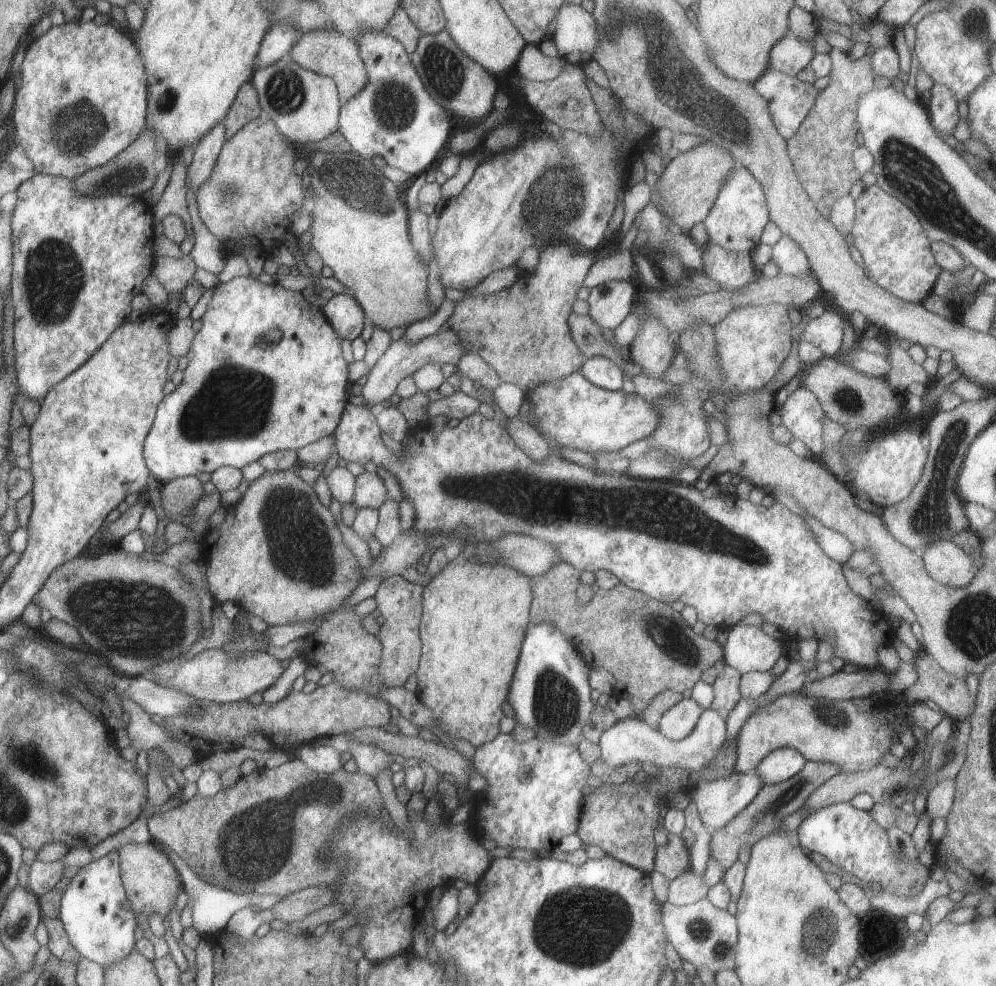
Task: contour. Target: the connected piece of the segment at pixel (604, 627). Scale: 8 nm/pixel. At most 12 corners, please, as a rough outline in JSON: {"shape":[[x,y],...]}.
{"shape":[[566,561],[530,577],[548,622],[636,714],[724,659],[665,602],[618,584],[580,607]]}

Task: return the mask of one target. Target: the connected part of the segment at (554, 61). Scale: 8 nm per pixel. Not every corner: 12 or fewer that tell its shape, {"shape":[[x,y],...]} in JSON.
{"shape":[[540,47],[522,50],[517,74],[530,81],[549,81],[564,72],[566,61],[549,57]]}

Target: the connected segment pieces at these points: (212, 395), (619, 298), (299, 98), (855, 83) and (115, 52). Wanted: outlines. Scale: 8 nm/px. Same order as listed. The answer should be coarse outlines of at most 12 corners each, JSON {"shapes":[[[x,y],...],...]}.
{"shapes":[[[217,284],[150,474],[333,434],[341,338],[300,291]],[[630,281],[590,289],[588,316],[616,330],[637,305]],[[286,56],[256,68],[261,110],[292,144],[339,130],[332,78]],[[833,48],[830,86],[787,148],[824,218],[860,181],[866,55]],[[113,20],[30,38],[9,125],[70,180],[146,128],[134,37]]]}

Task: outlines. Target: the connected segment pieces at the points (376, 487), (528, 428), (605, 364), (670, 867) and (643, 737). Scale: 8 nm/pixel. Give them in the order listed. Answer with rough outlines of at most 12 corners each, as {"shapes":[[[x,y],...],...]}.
{"shapes":[[[366,471],[355,480],[356,508],[379,509],[384,480]],[[522,417],[507,418],[504,428],[532,460],[552,453],[544,437]],[[606,356],[586,359],[580,371],[594,386],[623,390],[625,374]],[[668,833],[655,846],[654,871],[673,881],[690,870],[690,849]],[[706,709],[670,740],[640,718],[600,737],[601,759],[706,768],[726,741],[727,720]]]}

